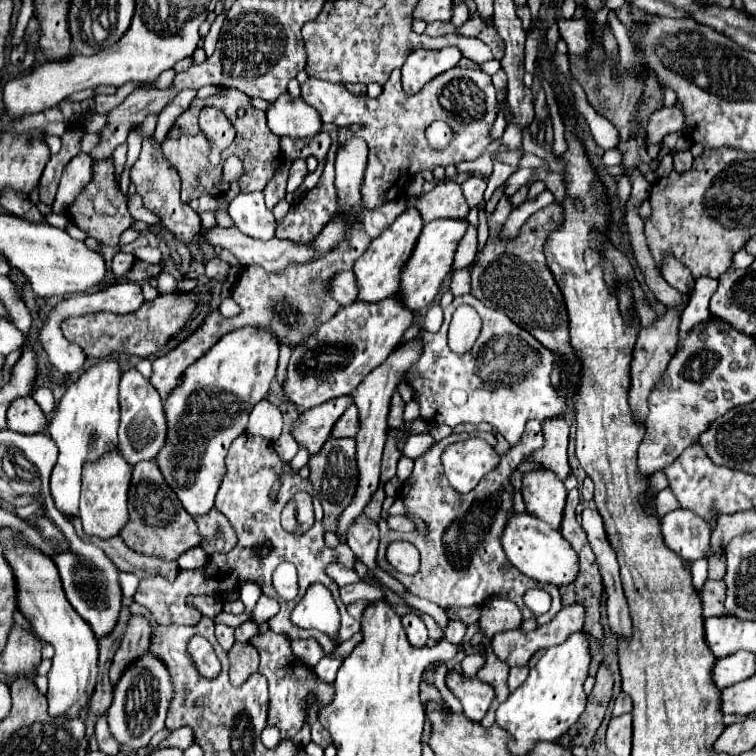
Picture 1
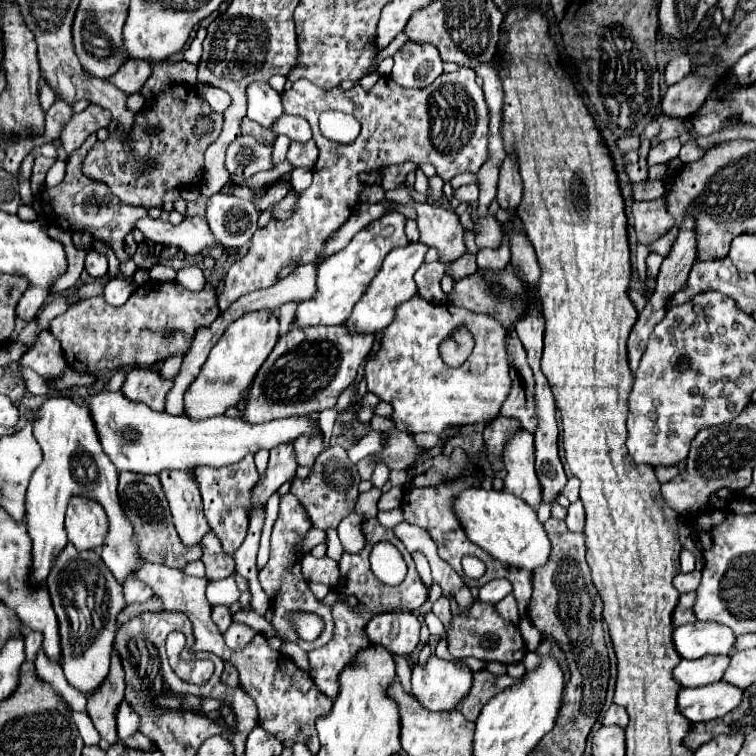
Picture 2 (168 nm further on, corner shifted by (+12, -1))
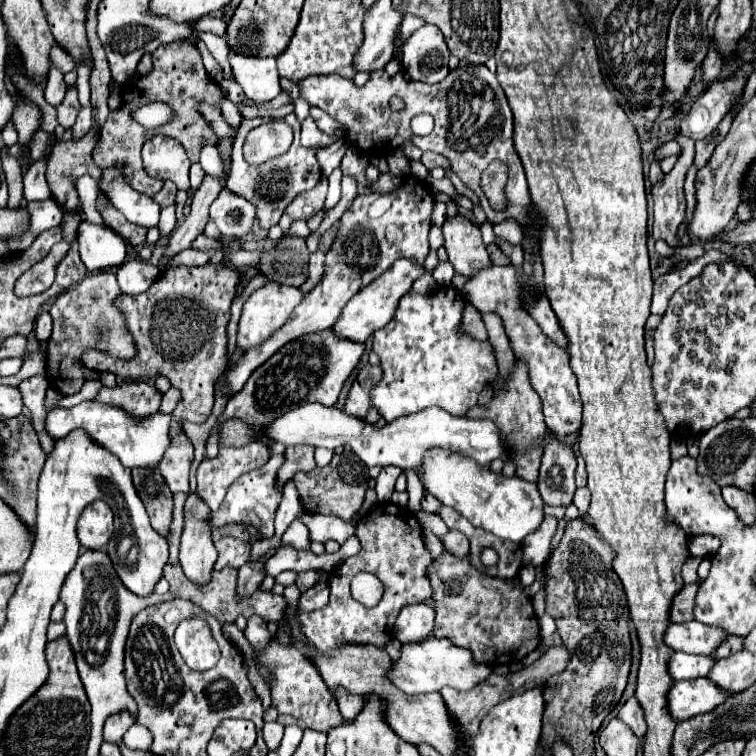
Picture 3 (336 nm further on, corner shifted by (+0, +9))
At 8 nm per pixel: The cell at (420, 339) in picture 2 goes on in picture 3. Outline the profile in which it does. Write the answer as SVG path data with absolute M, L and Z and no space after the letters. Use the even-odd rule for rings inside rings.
M440 287L440 289L432 291L430 295L420 295L416 291L408 291L400 299L392 321L372 335L372 349L380 357L382 379L370 391L370 405L374 409L378 409L380 417L386 423L390 423L398 417L418 413L432 405L436 405L452 415L464 417L466 411L476 405L478 393L482 391L482 387L486 387L488 383L492 383L496 379L498 363L496 363L490 343L488 341L480 343L460 329L462 313L464 313L464 297L454 287Z

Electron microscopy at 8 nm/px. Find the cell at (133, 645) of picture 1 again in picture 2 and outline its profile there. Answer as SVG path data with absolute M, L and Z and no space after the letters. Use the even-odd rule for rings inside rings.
M112 651L110 673L102 681L102 685L88 695L88 715L100 733L102 739L108 743L116 743L116 703L124 699L124 667L120 655Z

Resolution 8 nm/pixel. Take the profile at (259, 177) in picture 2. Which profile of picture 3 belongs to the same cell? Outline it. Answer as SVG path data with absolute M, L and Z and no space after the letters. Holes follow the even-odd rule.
M344 137L338 139L338 141L334 141L332 145L320 149L320 153L318 153L318 157L320 157L320 167L324 169L324 175L326 175L326 177L340 165L346 149L348 149L348 141L346 141Z

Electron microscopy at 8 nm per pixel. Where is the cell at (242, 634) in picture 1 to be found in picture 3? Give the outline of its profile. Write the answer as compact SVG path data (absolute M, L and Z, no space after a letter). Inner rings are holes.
M250 617L250 619L248 619L248 627L246 627L244 635L246 635L246 639L250 641L250 645L252 645L256 651L266 649L268 643L270 643L270 639L272 639L272 635L270 635L268 629L266 629L266 621L260 619L260 617Z

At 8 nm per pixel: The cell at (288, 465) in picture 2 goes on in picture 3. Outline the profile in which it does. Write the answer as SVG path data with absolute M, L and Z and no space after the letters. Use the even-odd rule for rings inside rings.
M272 455L264 467L244 473L240 479L236 479L220 509L210 513L210 527L218 529L226 525L252 525L264 539L270 539L274 535L274 515L282 499L282 495L276 491L276 469L282 463L282 455Z

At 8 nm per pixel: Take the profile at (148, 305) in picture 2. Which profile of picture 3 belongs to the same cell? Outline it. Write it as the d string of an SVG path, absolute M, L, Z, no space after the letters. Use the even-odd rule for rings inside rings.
M176 265L168 269L168 273L162 273L148 291L138 297L120 295L116 301L126 317L128 331L134 335L138 355L132 361L112 363L112 357L92 349L84 353L82 359L88 369L114 373L126 381L142 381L146 377L164 375L172 387L180 391L182 399L172 411L170 447L158 465L158 471L172 493L188 493L188 469L194 459L194 447L182 433L180 423L204 423L210 417L214 405L214 381L228 367L226 325L230 319L230 305L236 297L236 283L240 285L240 273L232 265Z

